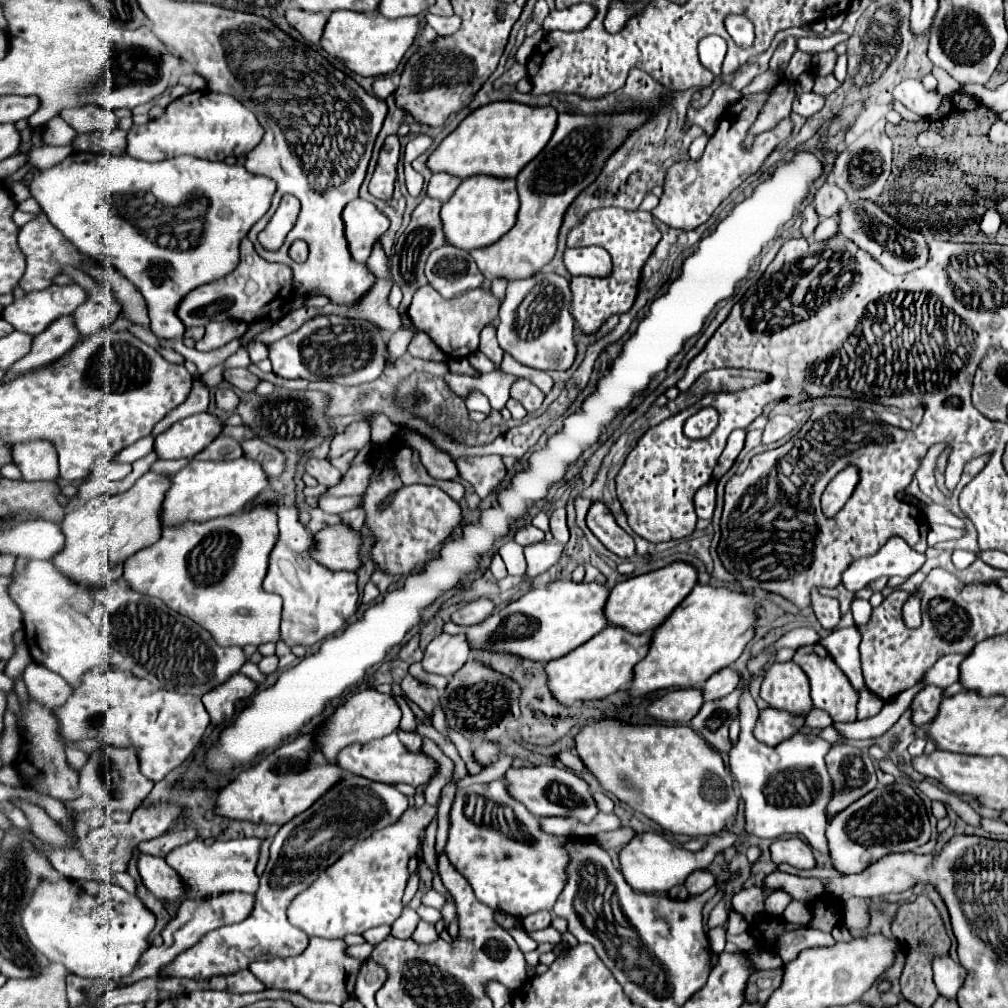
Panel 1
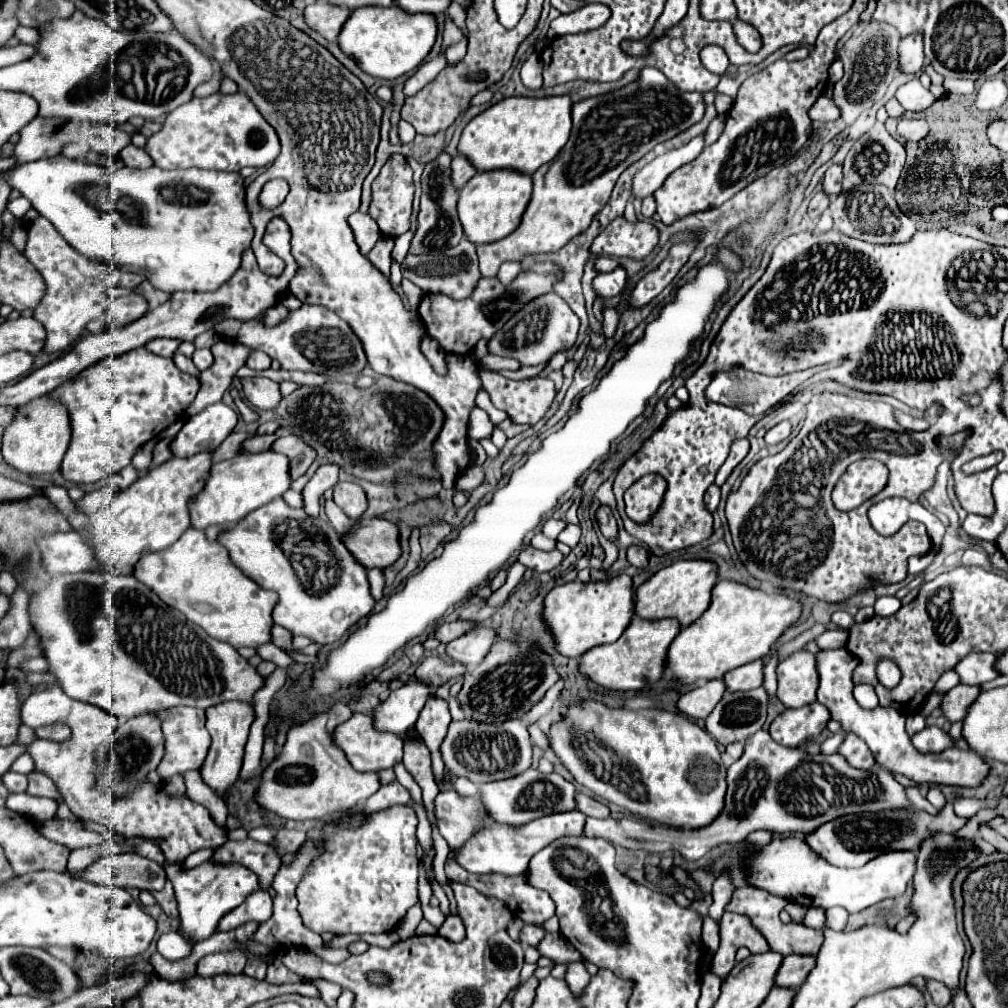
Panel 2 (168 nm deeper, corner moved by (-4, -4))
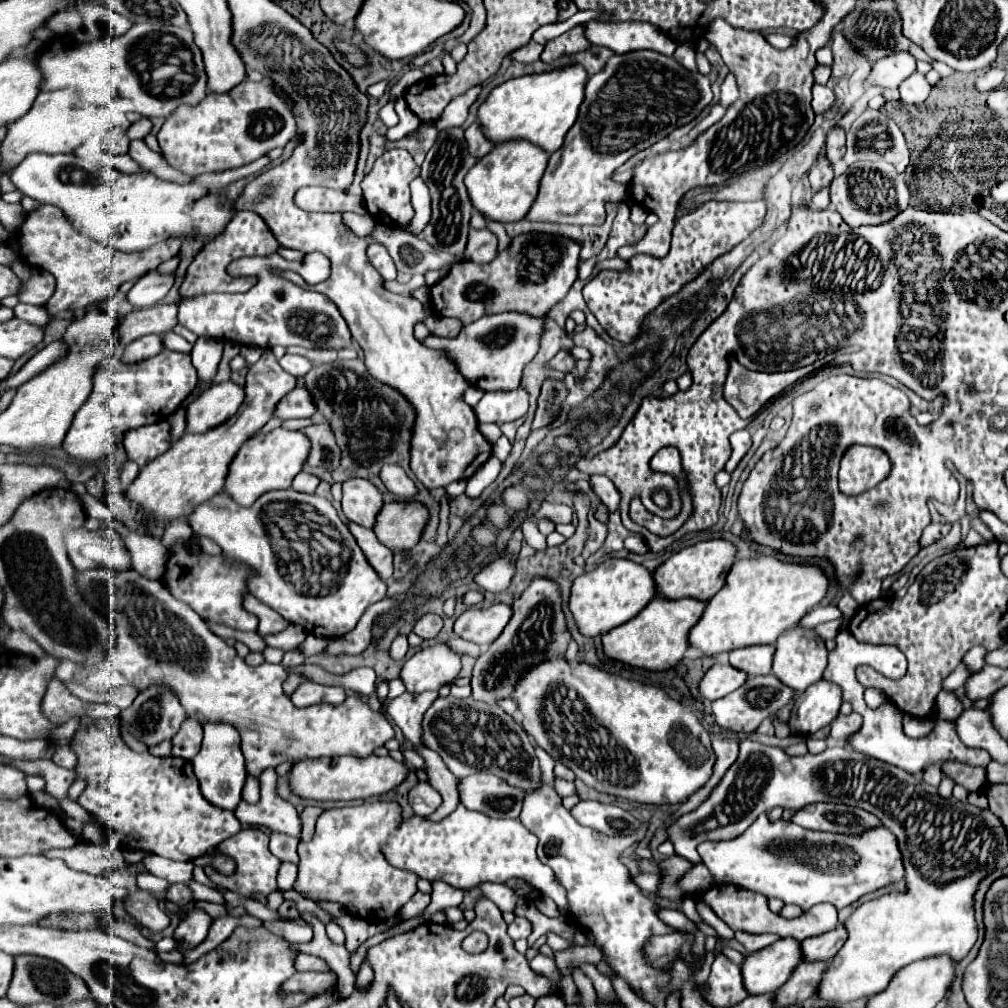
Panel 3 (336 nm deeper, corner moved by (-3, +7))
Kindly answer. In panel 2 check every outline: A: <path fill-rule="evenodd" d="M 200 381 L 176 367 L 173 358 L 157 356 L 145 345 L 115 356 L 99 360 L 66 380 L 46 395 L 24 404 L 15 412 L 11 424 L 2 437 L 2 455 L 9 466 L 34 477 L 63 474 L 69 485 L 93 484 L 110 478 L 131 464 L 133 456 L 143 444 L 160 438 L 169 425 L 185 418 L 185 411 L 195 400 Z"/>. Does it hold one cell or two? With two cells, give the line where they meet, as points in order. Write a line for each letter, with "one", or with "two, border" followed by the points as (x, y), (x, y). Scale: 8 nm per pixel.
A: two, border (45, 396), (59, 402), (66, 409), (68, 417), (70, 437), (61, 461), (59, 473)

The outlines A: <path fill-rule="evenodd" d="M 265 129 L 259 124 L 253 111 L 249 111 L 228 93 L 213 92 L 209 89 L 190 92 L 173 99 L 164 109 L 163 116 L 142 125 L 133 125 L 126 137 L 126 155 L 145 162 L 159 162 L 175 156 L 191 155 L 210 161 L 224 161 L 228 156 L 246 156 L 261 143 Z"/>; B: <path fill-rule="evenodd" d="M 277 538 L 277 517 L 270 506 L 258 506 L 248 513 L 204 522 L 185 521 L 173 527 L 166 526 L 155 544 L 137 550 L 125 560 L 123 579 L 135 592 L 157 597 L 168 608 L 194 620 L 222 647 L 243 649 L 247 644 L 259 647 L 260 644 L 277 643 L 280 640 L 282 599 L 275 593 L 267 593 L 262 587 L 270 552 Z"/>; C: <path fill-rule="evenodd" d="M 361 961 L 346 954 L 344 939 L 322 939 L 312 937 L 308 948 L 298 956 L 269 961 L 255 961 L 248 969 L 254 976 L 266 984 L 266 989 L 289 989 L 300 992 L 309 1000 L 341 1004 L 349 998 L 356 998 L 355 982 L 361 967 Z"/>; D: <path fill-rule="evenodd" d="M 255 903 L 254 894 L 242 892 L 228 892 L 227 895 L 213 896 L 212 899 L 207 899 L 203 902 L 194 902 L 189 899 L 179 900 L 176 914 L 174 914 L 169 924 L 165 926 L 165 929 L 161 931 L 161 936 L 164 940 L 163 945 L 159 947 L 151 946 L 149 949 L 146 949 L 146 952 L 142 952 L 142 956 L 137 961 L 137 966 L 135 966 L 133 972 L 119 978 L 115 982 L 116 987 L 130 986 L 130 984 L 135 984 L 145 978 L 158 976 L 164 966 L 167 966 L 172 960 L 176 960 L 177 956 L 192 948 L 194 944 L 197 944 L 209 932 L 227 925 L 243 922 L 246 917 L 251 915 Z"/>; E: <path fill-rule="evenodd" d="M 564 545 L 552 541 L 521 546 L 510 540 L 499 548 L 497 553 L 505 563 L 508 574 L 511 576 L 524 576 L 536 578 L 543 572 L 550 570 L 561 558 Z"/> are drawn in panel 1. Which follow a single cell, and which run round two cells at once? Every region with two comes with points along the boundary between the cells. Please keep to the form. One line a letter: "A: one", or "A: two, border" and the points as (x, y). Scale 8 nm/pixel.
A: one
B: one
C: one
D: one
E: two, border (524, 546), (523, 554), (526, 573)

